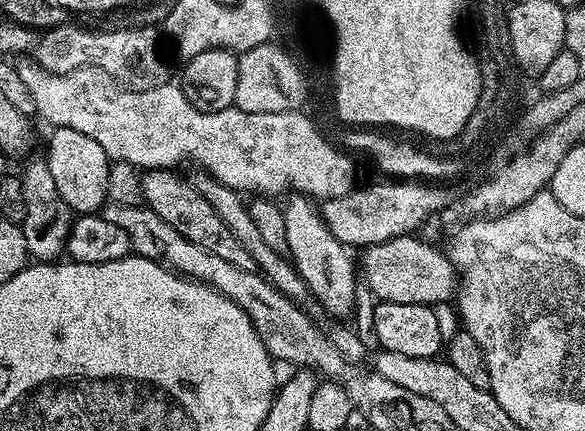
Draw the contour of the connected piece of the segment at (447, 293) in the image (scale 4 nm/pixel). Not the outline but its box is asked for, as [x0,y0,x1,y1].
[362,234,458,305]

